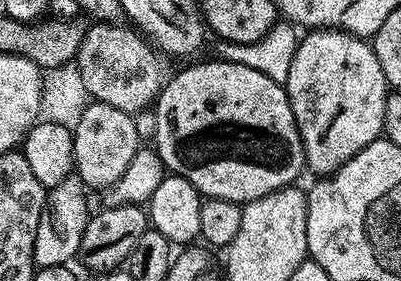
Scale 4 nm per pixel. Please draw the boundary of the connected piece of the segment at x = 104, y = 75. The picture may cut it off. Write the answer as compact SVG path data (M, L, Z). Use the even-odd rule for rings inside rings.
M95 21L88 26L87 32L83 35L79 52L75 54L73 63L79 69L85 89L92 100L113 105L113 109L138 113L152 104L161 89L158 58L160 59L160 56L156 54L152 44L146 38L138 39L135 35L127 35L123 25Z

